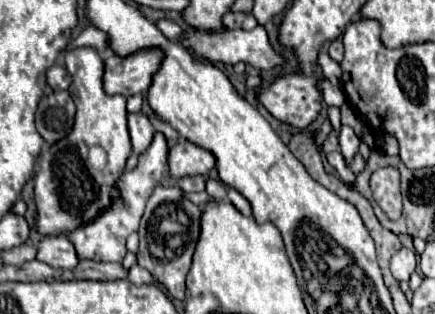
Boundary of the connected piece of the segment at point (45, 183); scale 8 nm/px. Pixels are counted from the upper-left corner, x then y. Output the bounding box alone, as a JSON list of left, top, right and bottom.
[34,48,132,236]

